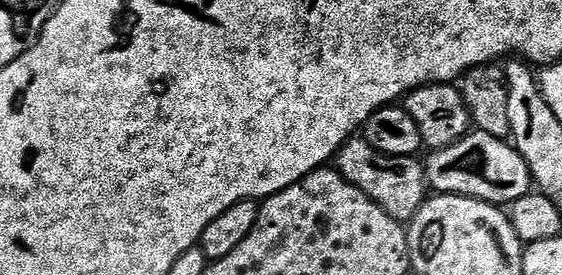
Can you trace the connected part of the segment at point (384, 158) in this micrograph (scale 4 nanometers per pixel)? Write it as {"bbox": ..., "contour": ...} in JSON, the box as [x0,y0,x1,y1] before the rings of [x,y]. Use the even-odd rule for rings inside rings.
{"bbox":[338,136,429,224],"contour":[[[356,136],[350,138],[339,150],[338,162],[339,174],[400,224],[410,224],[429,197],[427,167],[418,157],[410,154],[386,154],[373,148],[366,137]]]}

